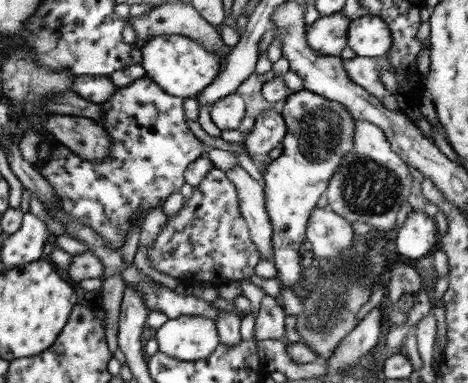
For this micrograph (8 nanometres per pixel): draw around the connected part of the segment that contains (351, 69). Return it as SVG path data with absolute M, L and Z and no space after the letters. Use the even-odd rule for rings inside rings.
M358 57L342 61L347 77L363 88L369 95L376 97L389 111L399 111L393 94L389 94L378 80L378 71L387 71L390 63L387 57Z

